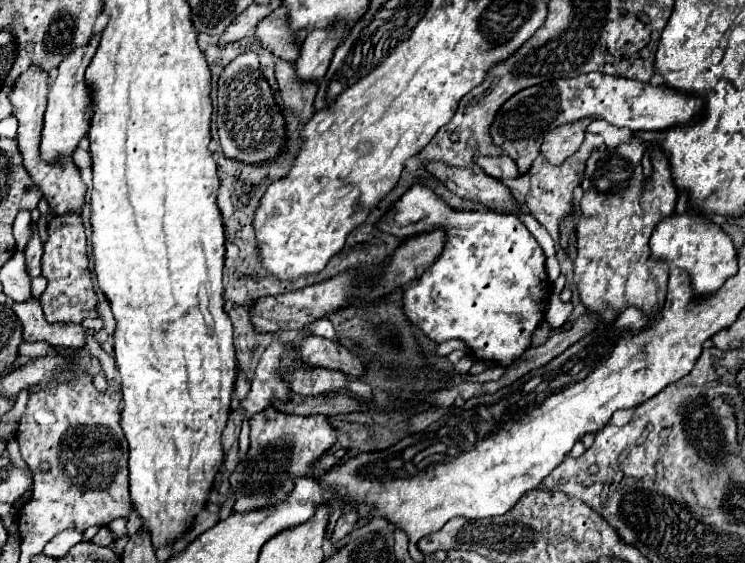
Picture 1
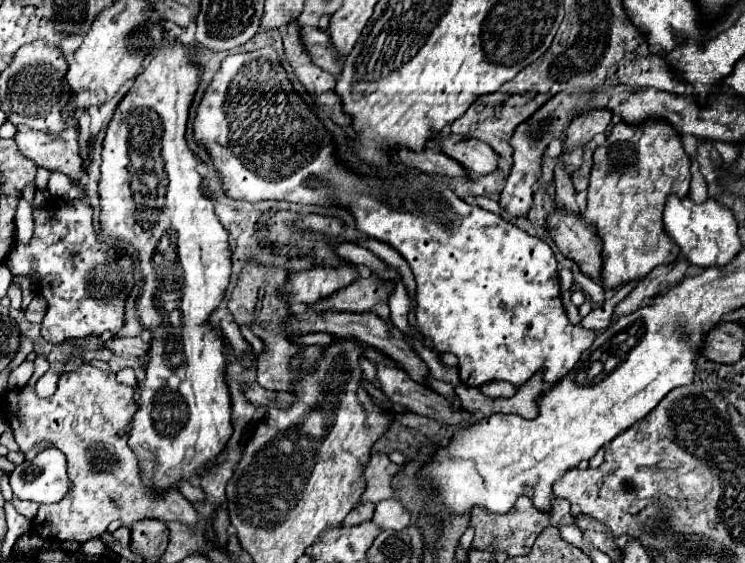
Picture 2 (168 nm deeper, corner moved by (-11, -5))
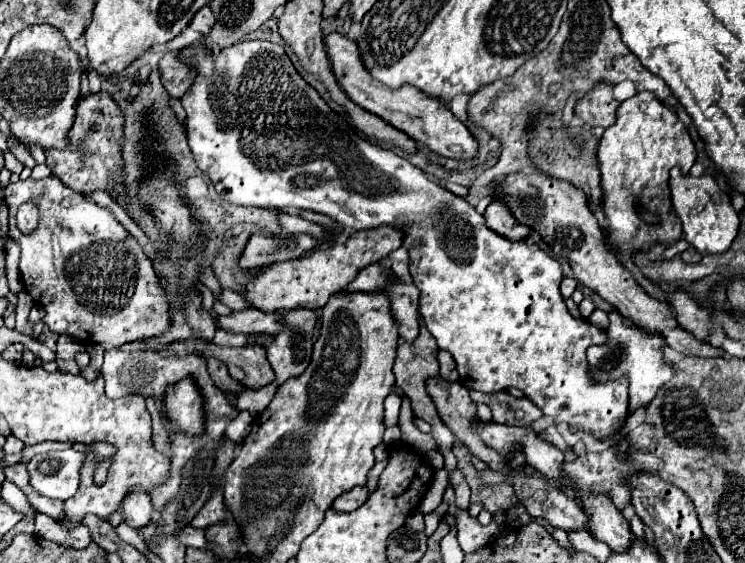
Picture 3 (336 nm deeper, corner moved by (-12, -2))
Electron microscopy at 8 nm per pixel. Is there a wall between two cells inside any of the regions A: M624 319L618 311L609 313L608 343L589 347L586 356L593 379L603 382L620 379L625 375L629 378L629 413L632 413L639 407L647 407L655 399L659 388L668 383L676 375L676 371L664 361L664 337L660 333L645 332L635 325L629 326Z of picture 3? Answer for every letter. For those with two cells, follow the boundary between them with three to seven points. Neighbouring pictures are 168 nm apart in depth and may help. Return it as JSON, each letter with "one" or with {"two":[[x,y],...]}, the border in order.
{"A":"one"}

